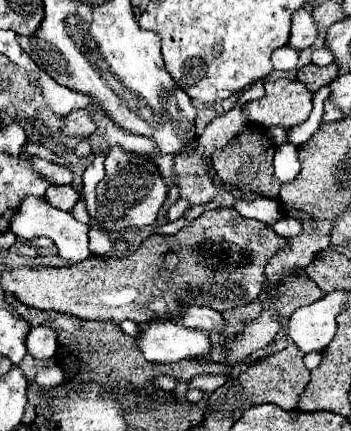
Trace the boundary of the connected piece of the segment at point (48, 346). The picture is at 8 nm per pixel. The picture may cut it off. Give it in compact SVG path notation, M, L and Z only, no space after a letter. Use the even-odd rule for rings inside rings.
M49 325L31 327L25 341L35 359L49 359L57 351L57 333Z

